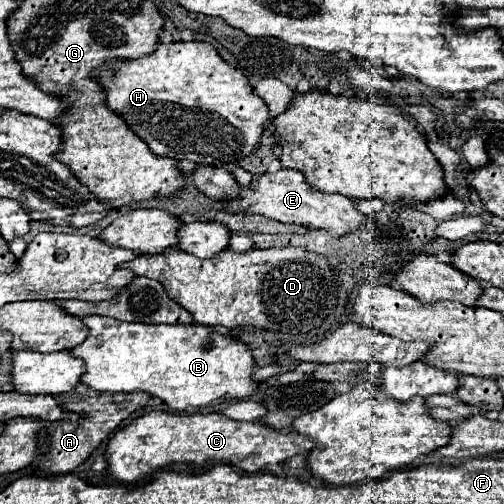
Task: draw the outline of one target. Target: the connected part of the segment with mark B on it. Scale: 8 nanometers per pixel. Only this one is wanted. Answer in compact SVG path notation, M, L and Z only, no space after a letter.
M88 315L88 317L82 317L82 321L90 333L84 343L76 345L68 353L84 361L86 371L80 381L96 391L102 391L102 393L146 391L152 397L160 397L174 411L190 411L214 401L222 403L224 399L248 397L258 387L258 383L250 379L252 367L254 367L254 357L250 349L242 341L234 341L230 335L220 333L220 329L198 325L198 323L190 323L190 325L126 323L110 317L100 317L100 315Z

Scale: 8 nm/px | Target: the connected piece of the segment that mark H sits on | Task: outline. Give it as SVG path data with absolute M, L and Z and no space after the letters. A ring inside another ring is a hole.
M174 41L174 43L158 43L156 45L156 51L142 57L142 59L132 59L132 61L110 61L110 63L104 63L100 67L96 67L92 71L92 77L100 81L100 85L104 87L104 95L106 95L106 107L110 111L116 111L118 117L122 117L126 121L126 125L142 139L146 141L146 145L150 147L150 151L154 155L160 155L160 157L172 157L172 159L188 159L188 161L194 161L194 163L200 163L200 165L228 165L228 163L238 163L240 159L248 157L252 151L254 151L254 145L260 141L260 135L262 135L262 127L264 123L268 123L270 115L268 115L268 107L264 105L264 101L252 91L248 79L238 71L234 69L232 65L228 65L218 53L216 49L210 45L210 43L204 43L204 41Z

